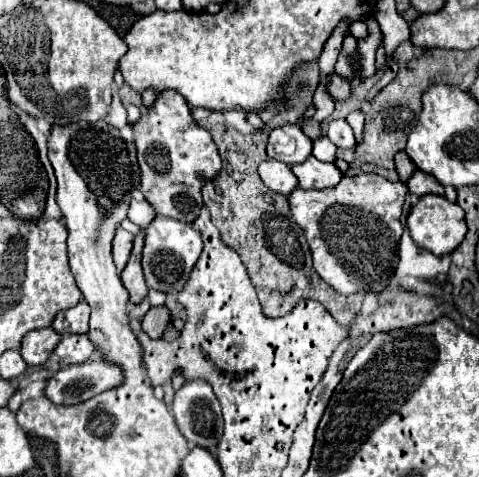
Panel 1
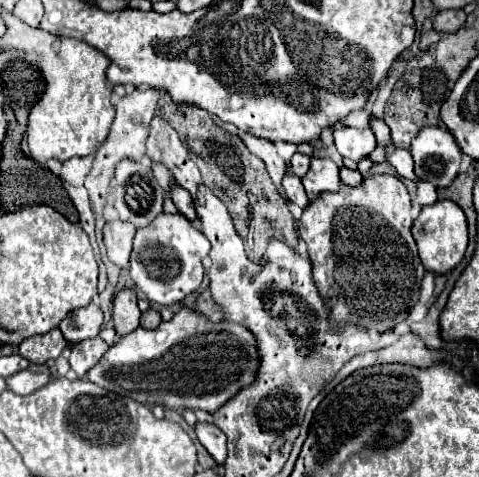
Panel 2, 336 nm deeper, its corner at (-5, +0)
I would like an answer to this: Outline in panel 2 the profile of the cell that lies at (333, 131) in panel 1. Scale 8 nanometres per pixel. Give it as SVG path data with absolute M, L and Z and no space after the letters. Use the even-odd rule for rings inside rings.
M339 126L333 130L333 136L335 148L343 158L359 162L361 158L367 158L375 150L375 134L371 128L357 130L351 126Z

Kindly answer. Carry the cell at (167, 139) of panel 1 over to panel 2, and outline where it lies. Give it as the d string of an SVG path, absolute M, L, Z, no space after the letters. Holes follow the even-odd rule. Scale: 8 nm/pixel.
M173 184L171 186L171 200L173 200L173 204L177 206L177 210L183 214L183 216L187 216L187 220L195 220L197 216L195 216L195 204L193 204L193 200L191 200L191 196L185 192L185 190L181 190L181 186L177 186L177 184Z

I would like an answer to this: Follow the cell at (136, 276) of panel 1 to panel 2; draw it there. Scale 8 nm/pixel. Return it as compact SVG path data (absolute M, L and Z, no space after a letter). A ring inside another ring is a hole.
M123 290L113 302L113 324L117 336L125 336L139 326L139 308L133 290Z

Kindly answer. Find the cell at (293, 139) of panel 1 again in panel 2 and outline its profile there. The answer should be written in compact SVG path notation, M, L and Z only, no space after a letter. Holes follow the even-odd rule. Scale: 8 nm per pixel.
M295 154L291 158L291 172L299 178L303 178L309 170L309 164L311 164L311 156L303 156L303 154Z

